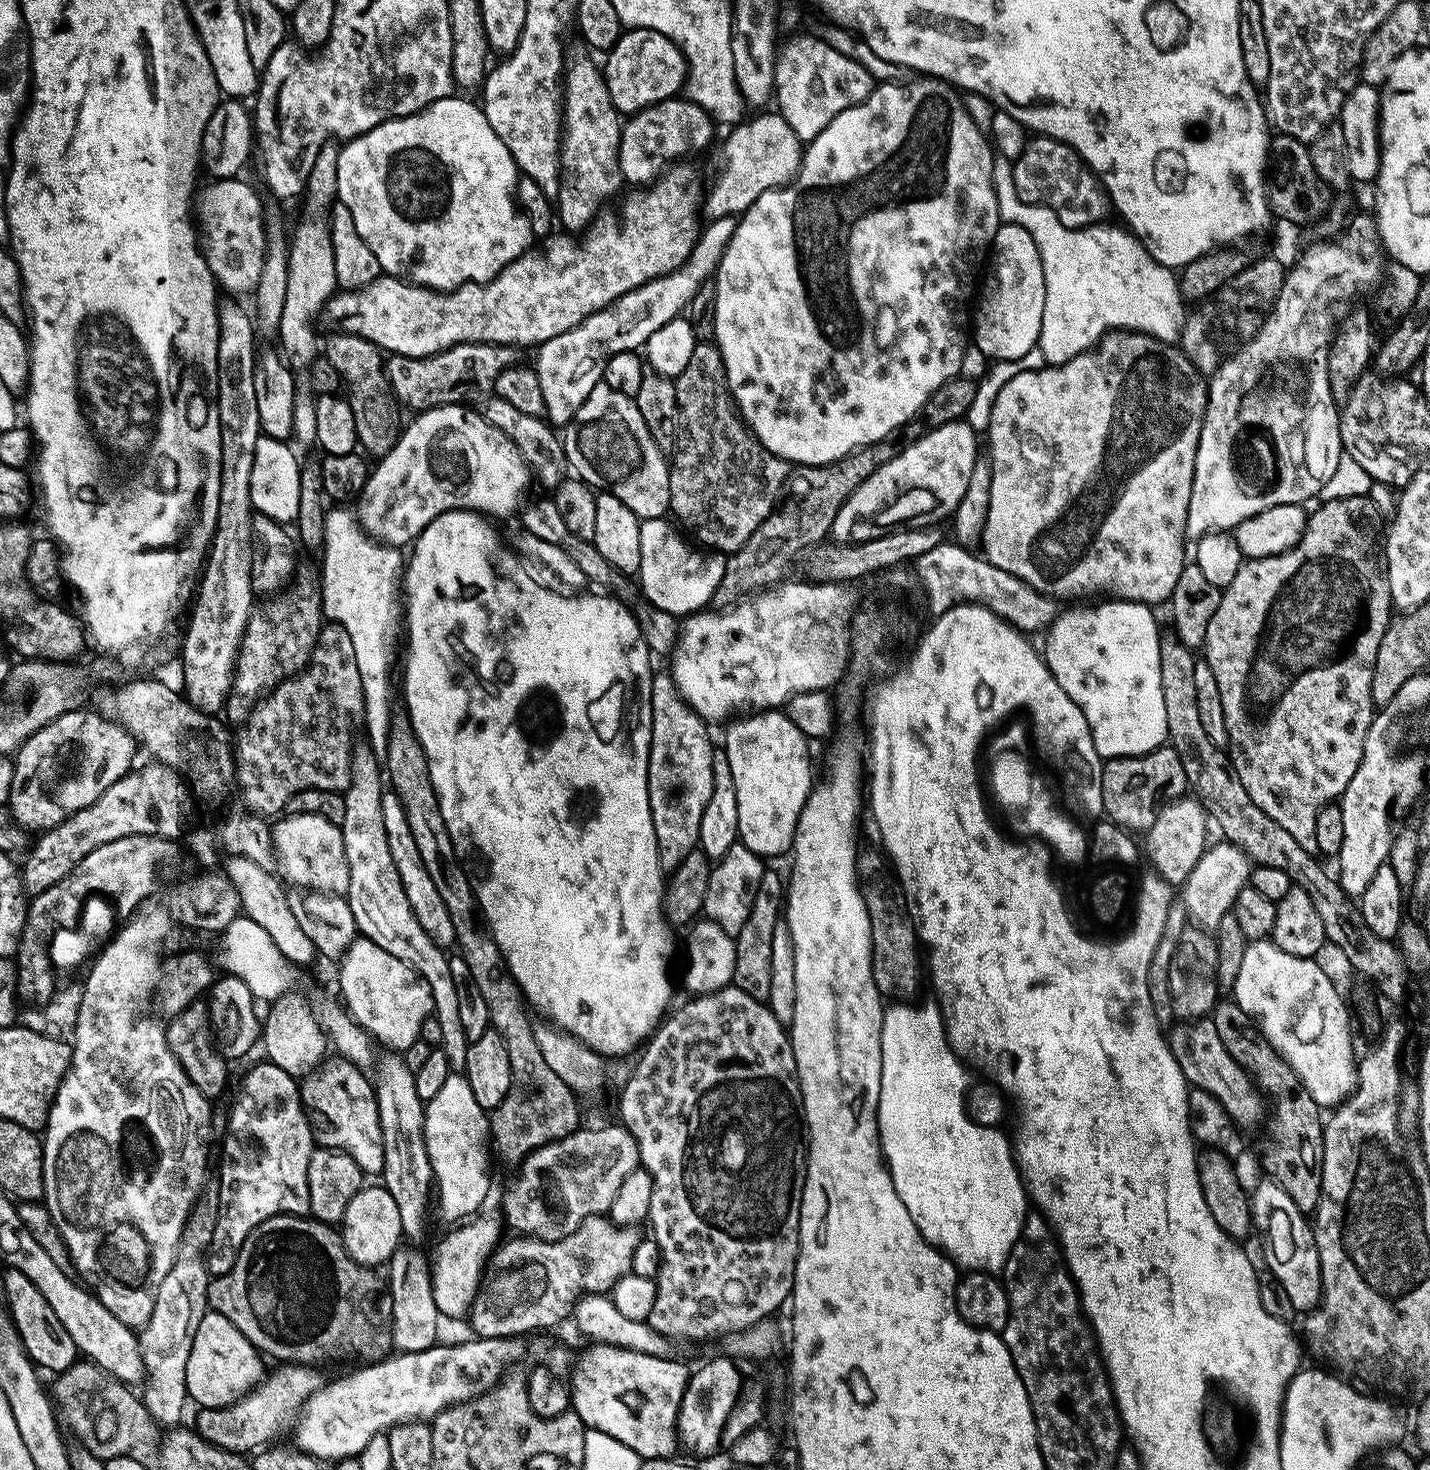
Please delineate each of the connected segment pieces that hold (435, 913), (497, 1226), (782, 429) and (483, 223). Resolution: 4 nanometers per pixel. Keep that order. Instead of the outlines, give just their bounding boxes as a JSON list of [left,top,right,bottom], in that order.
[[382,790,456,950],[431,1204,504,1318],[714,82,1002,465],[336,94,534,292]]

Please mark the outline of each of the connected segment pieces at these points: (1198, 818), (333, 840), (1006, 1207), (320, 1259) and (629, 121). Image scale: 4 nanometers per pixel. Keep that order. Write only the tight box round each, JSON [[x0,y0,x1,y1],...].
[[1148,798,1210,886],[271,812,350,897],[878,1003,1030,1274],[208,1216,376,1366],[620,98,717,186]]

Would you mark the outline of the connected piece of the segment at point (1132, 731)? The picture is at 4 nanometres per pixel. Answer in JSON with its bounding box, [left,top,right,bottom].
[1042,598,1168,758]

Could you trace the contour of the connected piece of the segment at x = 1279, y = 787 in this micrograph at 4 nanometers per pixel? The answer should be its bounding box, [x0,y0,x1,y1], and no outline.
[1202,495,1394,853]

